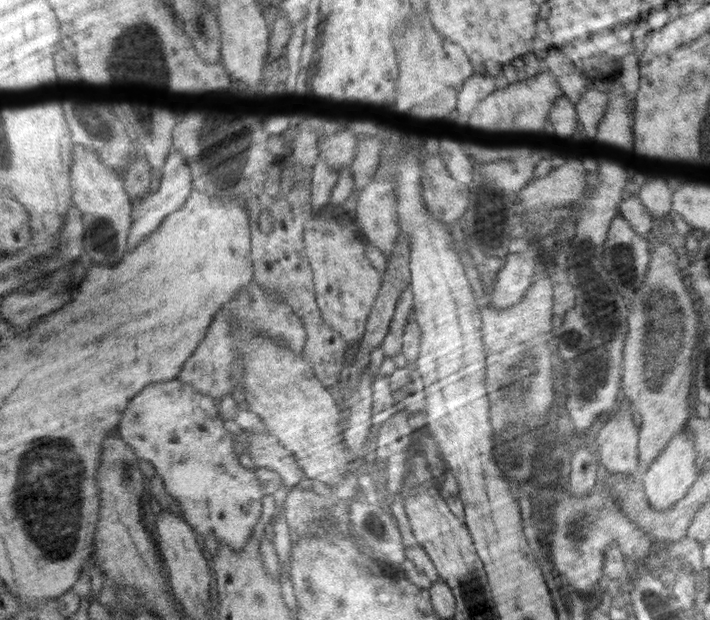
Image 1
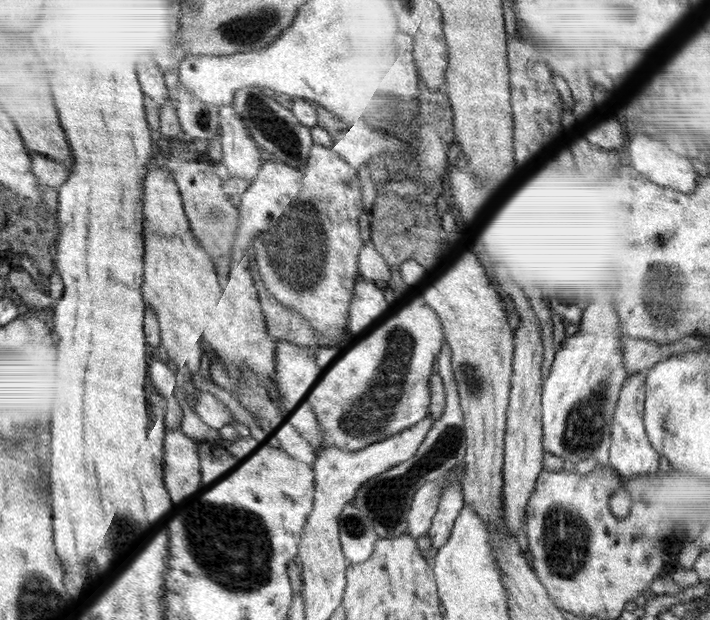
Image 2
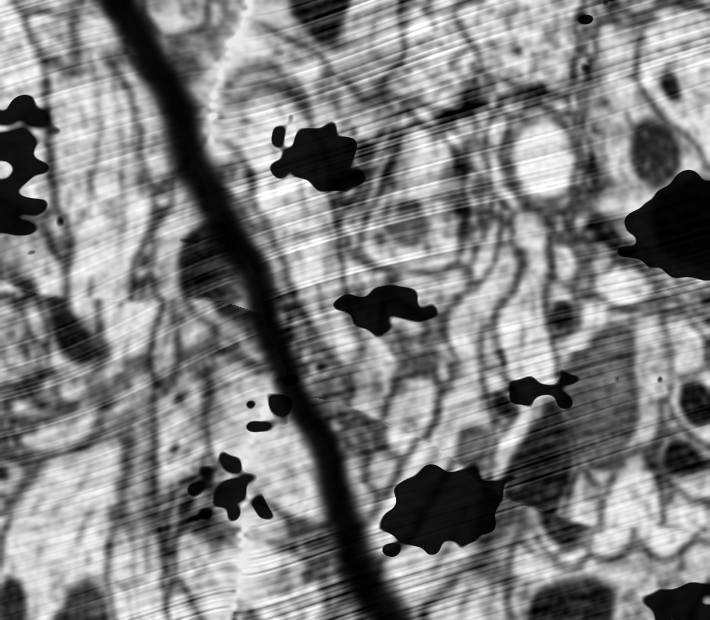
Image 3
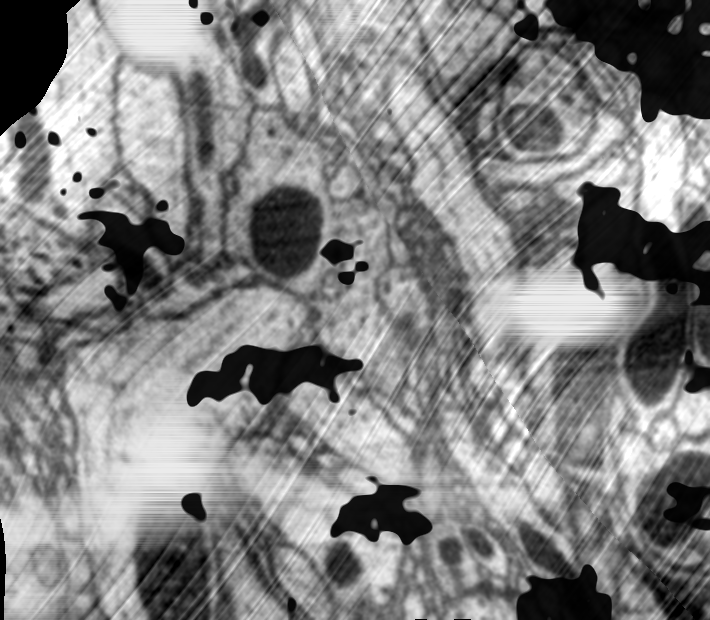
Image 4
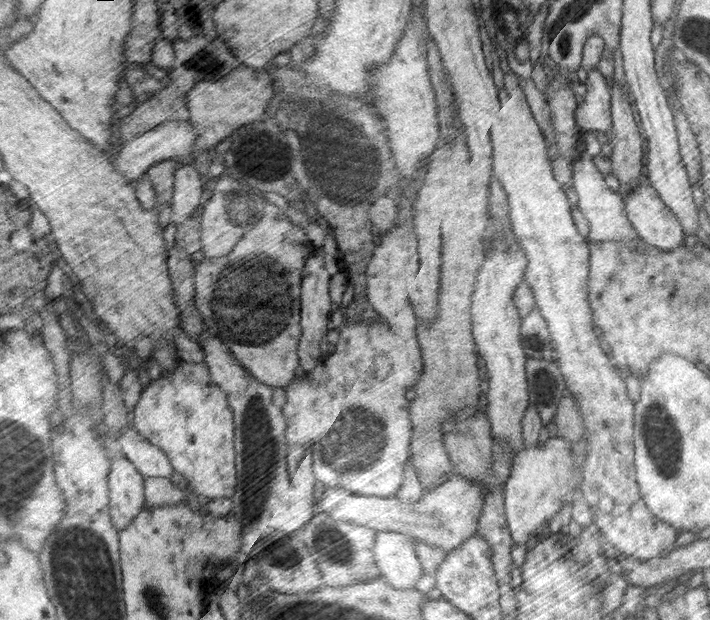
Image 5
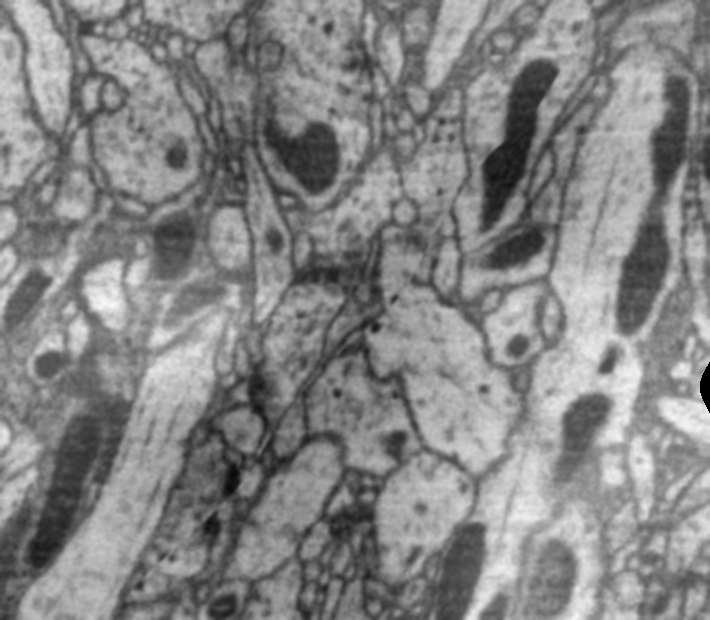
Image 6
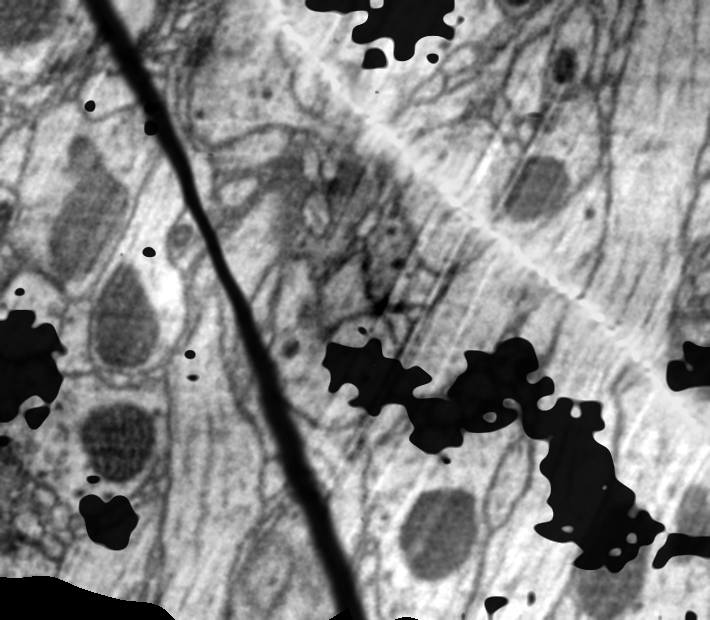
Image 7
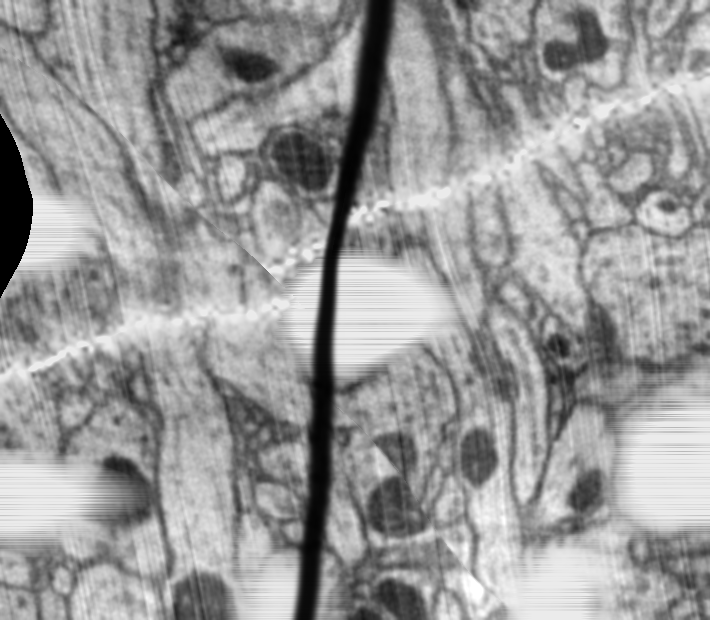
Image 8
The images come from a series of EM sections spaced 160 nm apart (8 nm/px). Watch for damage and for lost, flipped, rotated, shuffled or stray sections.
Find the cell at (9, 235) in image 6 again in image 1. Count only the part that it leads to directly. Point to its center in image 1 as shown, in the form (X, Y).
(655, 196)

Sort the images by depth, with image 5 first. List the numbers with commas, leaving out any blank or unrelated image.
5, 8, 2, 7, 3, 4, 1, 6

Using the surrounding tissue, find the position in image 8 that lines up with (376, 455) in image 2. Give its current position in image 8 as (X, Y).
(406, 552)

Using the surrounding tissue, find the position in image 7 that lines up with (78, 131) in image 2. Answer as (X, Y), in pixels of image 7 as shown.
(686, 119)

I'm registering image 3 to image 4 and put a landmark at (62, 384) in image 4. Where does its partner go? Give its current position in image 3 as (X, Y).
(8, 491)

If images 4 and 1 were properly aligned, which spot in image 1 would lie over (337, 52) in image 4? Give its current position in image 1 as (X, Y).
(305, 67)

